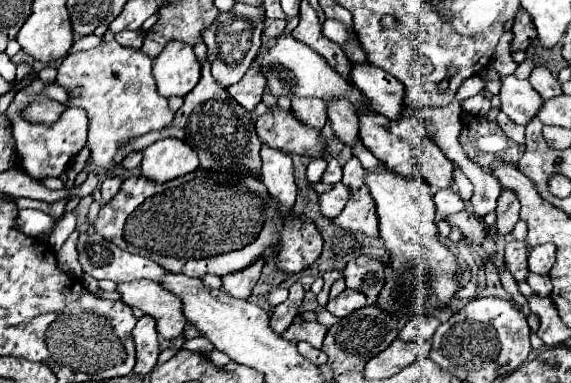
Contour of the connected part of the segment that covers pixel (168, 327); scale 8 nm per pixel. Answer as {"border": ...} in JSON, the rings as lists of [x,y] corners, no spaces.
{"border":[[[131,281],[117,285],[117,291],[123,295],[123,303],[129,307],[139,307],[157,321],[157,331],[165,339],[183,337],[187,319],[183,317],[183,303],[175,293],[165,291],[161,283],[155,281]]]}

